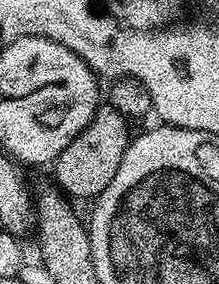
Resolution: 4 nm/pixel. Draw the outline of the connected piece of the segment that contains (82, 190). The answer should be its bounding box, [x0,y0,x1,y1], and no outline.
[51,106,131,201]

